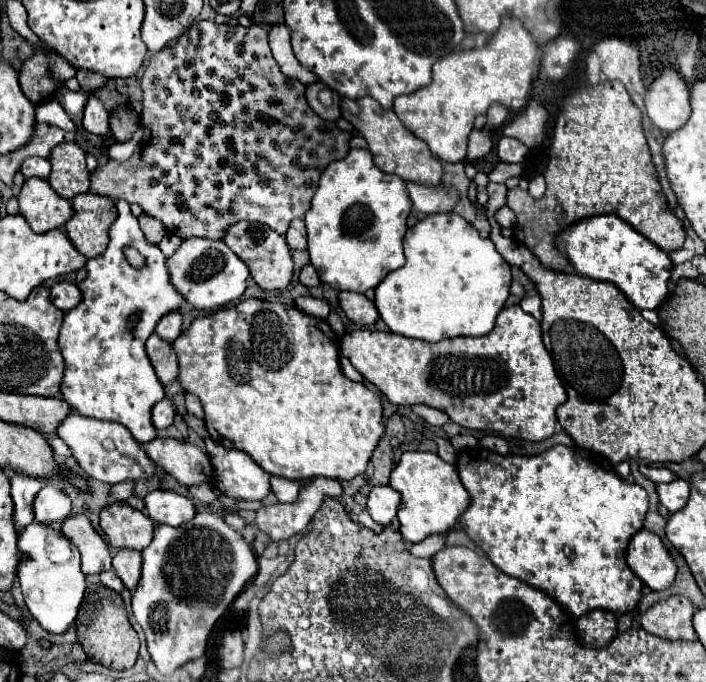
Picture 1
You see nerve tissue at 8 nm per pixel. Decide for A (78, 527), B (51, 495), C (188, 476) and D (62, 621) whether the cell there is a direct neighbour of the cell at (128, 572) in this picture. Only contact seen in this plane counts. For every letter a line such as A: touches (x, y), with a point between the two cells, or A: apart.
A: touches (111, 560)
B: apart
C: apart
D: apart

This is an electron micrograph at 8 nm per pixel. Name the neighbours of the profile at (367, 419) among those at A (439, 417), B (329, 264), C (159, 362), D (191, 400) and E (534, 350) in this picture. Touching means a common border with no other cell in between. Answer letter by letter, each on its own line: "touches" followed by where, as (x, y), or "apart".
A: apart
B: apart
C: touches (177, 360)
D: touches (199, 400)
E: touches (339, 346)

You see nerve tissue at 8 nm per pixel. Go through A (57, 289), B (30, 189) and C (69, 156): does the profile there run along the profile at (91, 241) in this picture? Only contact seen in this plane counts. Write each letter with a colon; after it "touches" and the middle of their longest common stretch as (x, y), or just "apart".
A: apart
B: touches (72, 214)
C: touches (79, 194)

